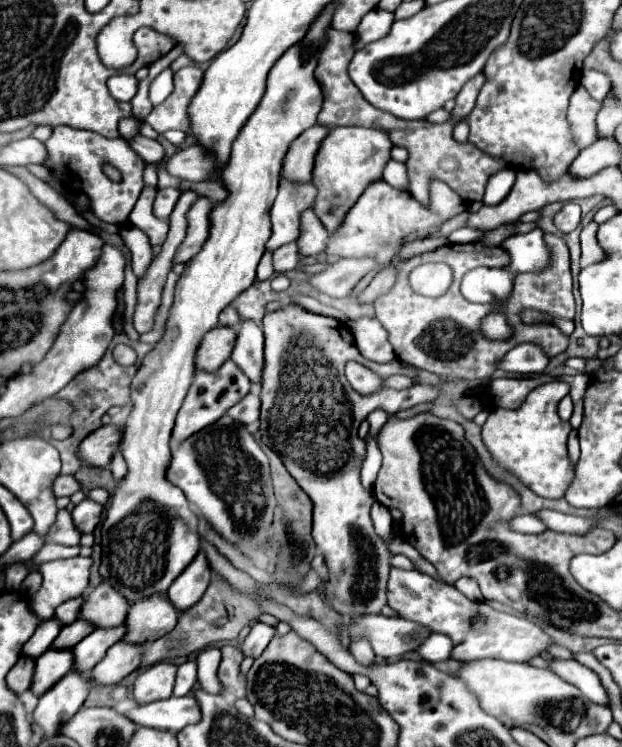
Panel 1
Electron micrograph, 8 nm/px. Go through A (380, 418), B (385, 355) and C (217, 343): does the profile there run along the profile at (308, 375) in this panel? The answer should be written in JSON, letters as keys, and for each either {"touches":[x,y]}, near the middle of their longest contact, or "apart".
{"A":{"touches":[375,409]},"B":{"touches":[363,355]},"C":"apart"}

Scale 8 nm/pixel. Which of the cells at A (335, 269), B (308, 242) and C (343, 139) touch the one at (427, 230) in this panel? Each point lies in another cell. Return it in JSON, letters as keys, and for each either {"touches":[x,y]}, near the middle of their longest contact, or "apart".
{"A":{"touches":[359,258]},"B":{"touches":[325,245]},"C":{"touches":[353,205]}}

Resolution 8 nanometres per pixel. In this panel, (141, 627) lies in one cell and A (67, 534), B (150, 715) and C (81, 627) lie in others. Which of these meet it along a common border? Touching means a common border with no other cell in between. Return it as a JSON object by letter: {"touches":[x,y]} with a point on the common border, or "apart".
{"A":"apart","B":"apart","C":"apart"}

